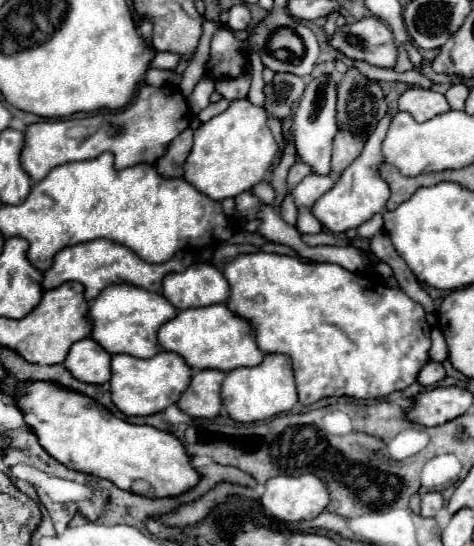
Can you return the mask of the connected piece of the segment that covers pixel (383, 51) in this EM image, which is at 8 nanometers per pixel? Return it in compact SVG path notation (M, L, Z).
M369 16L353 24L345 24L329 38L331 46L347 58L369 62L379 68L393 68L397 62L397 46L393 32L379 18Z

